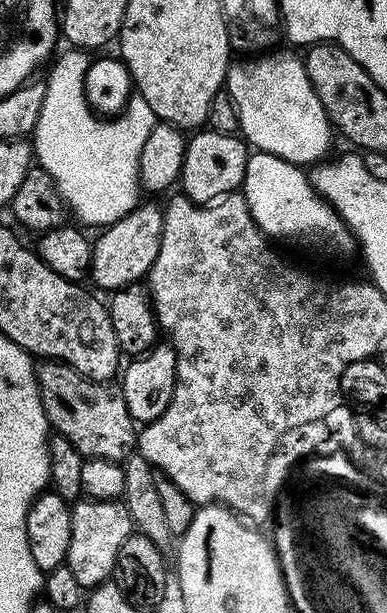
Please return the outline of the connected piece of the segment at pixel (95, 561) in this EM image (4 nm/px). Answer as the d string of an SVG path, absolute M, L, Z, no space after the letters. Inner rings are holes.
M81 498L72 504L70 522L70 550L66 563L75 575L78 586L91 590L113 579L118 550L122 542L134 534L134 525L123 503L114 500L89 500Z

